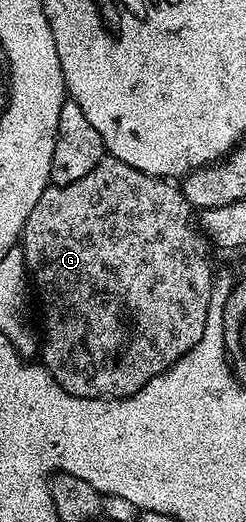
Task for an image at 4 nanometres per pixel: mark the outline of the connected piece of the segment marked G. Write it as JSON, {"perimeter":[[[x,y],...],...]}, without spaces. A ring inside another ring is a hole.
{"perimeter":[[[105,155],[89,175],[77,179],[77,183],[68,185],[48,185],[47,190],[37,199],[37,207],[29,211],[29,219],[25,219],[21,248],[27,264],[30,280],[39,288],[39,297],[43,300],[43,333],[41,329],[41,363],[57,379],[65,391],[78,397],[102,397],[118,399],[132,397],[149,379],[161,375],[173,363],[177,363],[196,345],[205,331],[205,319],[213,313],[212,282],[217,271],[211,266],[213,245],[205,236],[193,218],[193,210],[185,199],[182,188],[178,184],[162,177],[145,175],[145,171],[137,171],[137,167],[129,167],[129,163],[121,163],[121,159]]]}

